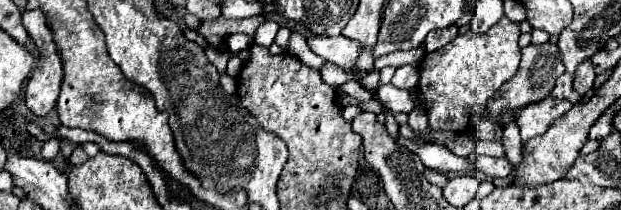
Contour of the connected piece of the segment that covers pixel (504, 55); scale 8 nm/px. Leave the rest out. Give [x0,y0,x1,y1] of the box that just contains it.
[418,17,520,131]

